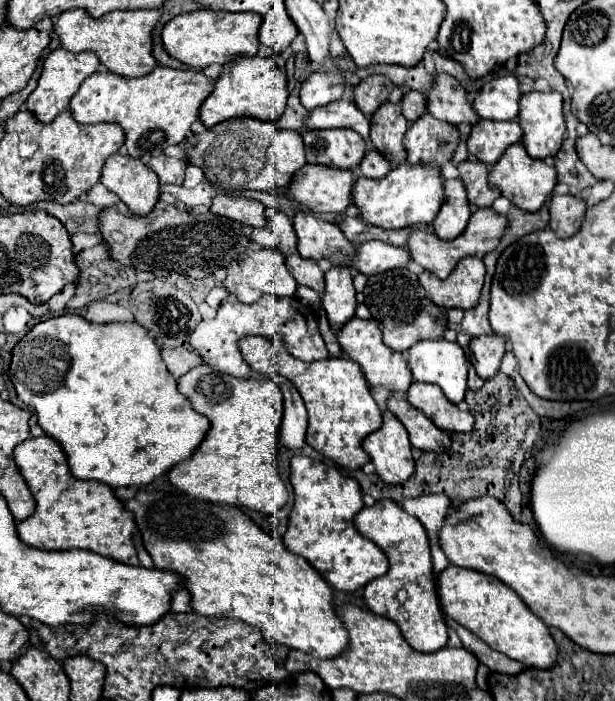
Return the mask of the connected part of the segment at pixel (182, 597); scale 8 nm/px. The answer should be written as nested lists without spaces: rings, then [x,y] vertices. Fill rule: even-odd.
[[[180,588],[170,598],[170,610],[172,612],[188,612],[190,610],[190,594],[188,590]]]

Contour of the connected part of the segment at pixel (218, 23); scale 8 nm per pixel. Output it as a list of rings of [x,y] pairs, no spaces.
[[[194,10],[180,14],[164,24],[162,44],[168,56],[174,60],[192,66],[206,68],[210,64],[222,64],[232,56],[254,56],[258,54],[258,28],[262,18],[254,12],[212,12],[212,10]]]

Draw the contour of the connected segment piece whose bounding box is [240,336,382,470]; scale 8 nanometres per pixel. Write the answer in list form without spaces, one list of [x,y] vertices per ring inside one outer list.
[[[264,336],[240,338],[240,352],[254,372],[280,374],[296,386],[308,410],[308,446],[312,446],[322,456],[334,460],[344,470],[358,470],[366,462],[370,462],[368,454],[362,450],[362,440],[380,428],[382,412],[370,394],[360,364],[348,358],[332,356],[328,360],[302,362],[284,352],[282,342],[268,340]]]

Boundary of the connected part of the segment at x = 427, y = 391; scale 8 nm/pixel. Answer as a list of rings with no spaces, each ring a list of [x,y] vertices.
[[[412,382],[408,388],[408,402],[414,408],[420,408],[420,412],[444,432],[470,432],[474,426],[474,416],[446,400],[436,384]]]

